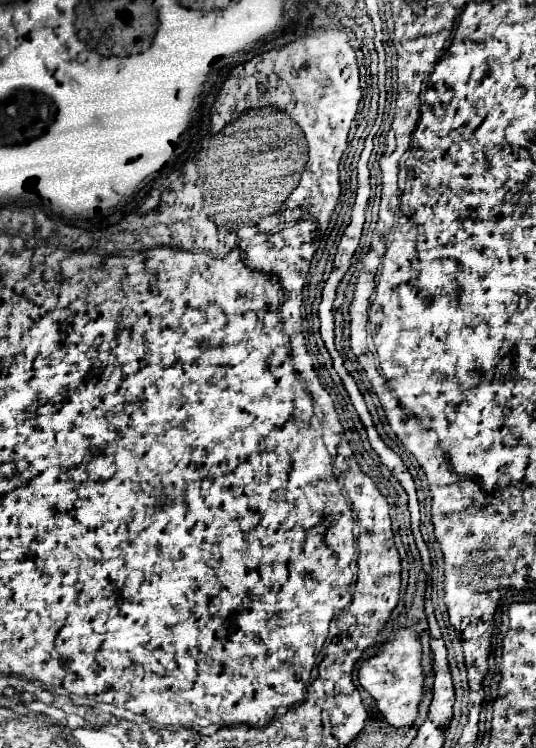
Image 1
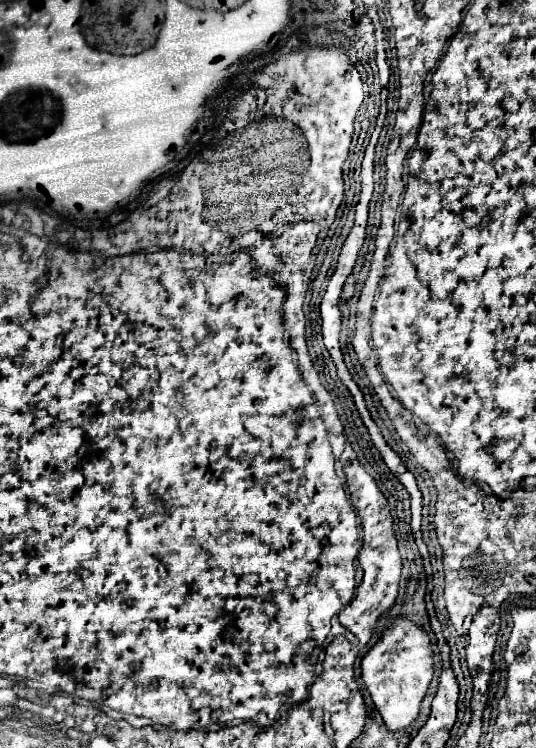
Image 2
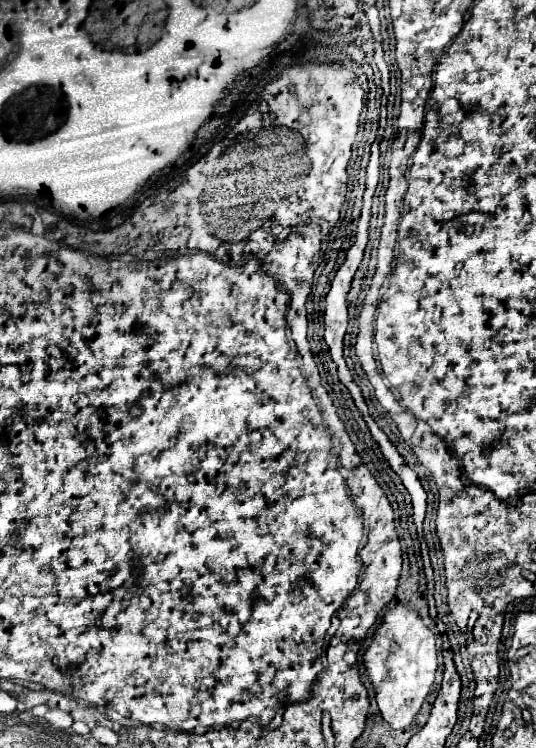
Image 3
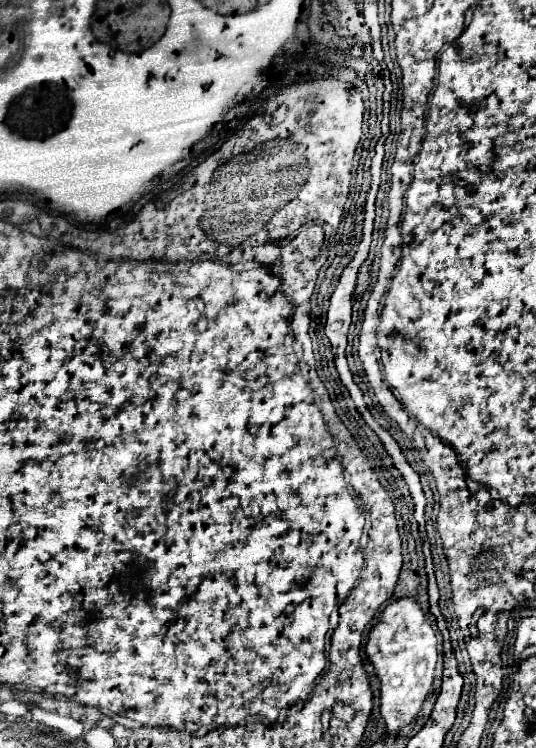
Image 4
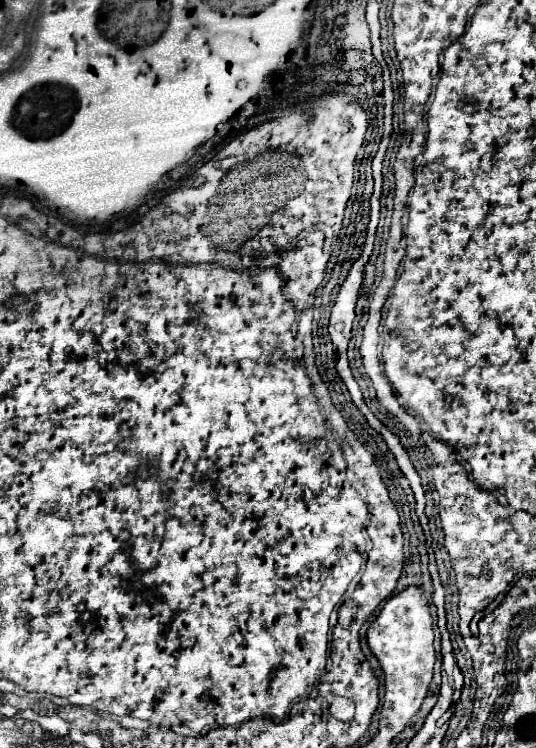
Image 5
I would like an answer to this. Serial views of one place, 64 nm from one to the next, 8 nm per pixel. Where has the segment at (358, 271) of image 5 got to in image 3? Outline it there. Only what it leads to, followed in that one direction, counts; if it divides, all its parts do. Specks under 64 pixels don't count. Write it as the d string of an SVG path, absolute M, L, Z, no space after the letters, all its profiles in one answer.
M358 232L354 246L348 250L346 262L344 262L342 268L336 272L336 278L334 278L334 282L332 282L332 288L330 288L330 292L328 292L328 296L326 296L326 312L324 312L326 332L324 332L324 338L322 338L322 334L310 334L310 348L312 348L312 352L328 352L328 350L330 350L332 360L334 360L336 366L338 366L338 376L344 380L344 384L348 386L348 390L350 390L352 396L354 396L354 390L360 390L360 388L352 382L350 370L348 370L348 366L346 366L346 362L344 362L344 354L342 354L342 350L344 350L344 334L346 334L346 326L348 326L348 302L346 302L346 294L350 292L350 282L352 282L352 278L354 278L354 274L356 274L356 270L358 270L358 266L360 266L360 262L362 262L366 244L368 244L368 232Z

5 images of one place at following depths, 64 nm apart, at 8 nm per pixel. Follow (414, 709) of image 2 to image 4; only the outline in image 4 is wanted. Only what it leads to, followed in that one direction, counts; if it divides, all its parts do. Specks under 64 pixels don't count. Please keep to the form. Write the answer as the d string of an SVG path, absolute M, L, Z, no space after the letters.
M414 598L392 600L382 610L378 624L368 632L366 652L380 678L380 714L386 724L386 732L398 732L420 712L434 680L434 666L438 658L436 634L422 606Z

